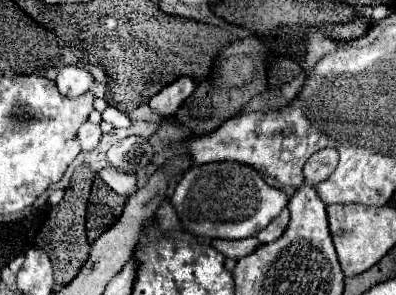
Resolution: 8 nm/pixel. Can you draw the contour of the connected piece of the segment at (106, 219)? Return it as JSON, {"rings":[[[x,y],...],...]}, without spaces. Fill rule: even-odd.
{"rings":[[[98,176],[94,178],[90,202],[88,202],[88,214],[86,214],[86,230],[88,236],[100,236],[106,232],[122,214],[126,196],[118,196],[112,188],[108,188]]]}

